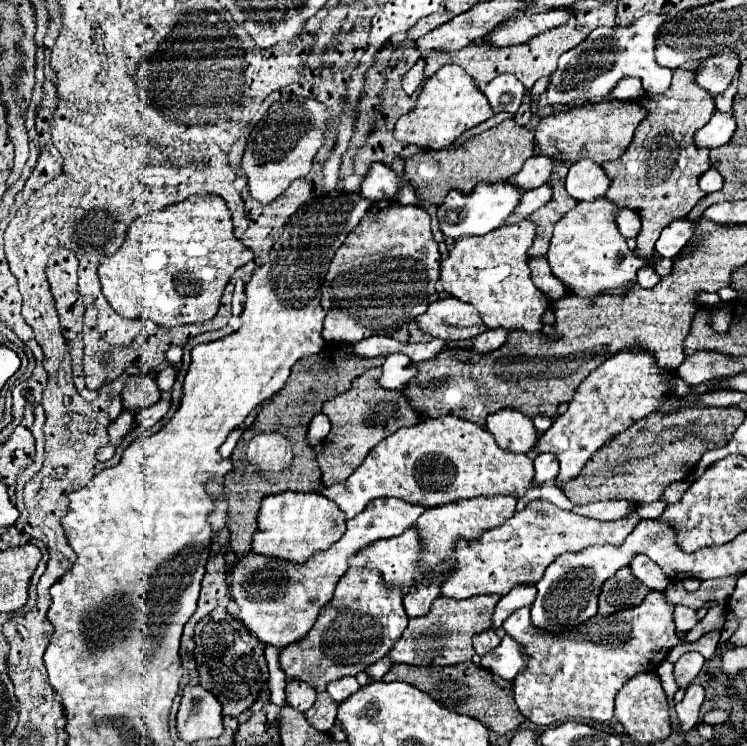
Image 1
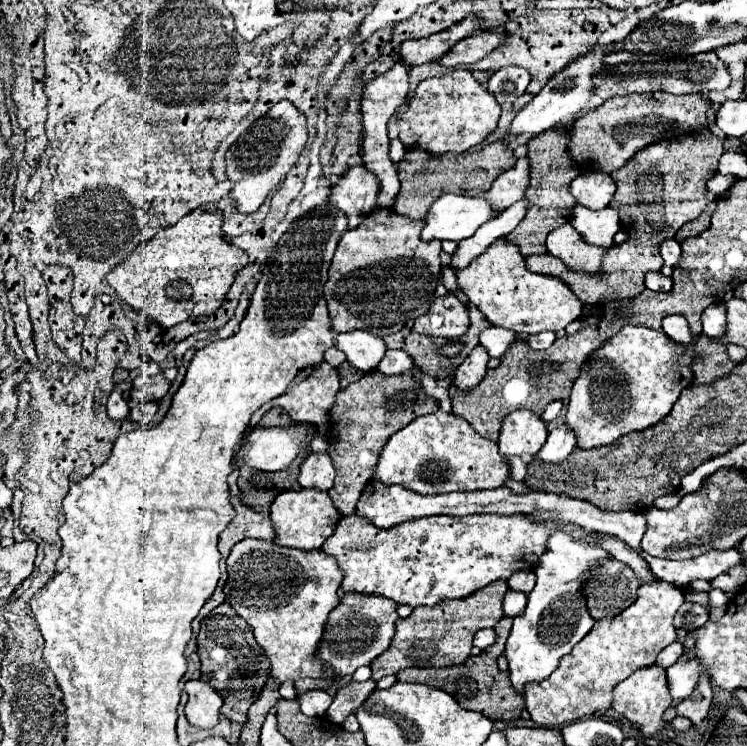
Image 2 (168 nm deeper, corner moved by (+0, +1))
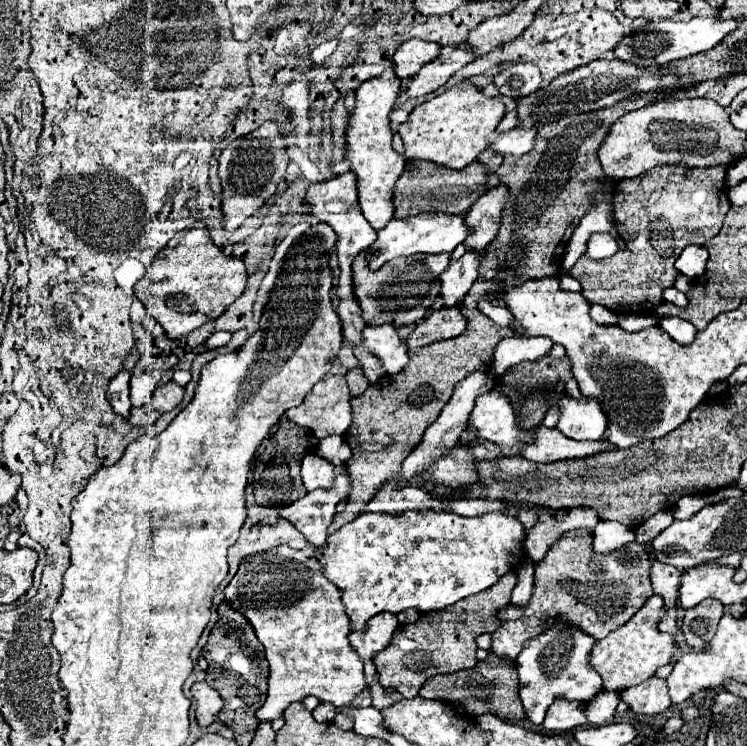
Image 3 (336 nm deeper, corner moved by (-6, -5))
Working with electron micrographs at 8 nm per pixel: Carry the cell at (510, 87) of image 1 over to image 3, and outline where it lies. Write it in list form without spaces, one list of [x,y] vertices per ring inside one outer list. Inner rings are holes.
[[[512,64],[508,68],[504,68],[502,72],[496,74],[494,84],[500,90],[500,94],[510,96],[510,98],[518,98],[518,96],[528,96],[530,92],[536,92],[540,88],[540,72],[536,64]]]

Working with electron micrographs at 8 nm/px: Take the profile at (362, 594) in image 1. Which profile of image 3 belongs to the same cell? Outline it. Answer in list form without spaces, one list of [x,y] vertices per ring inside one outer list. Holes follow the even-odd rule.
[[[380,612],[378,616],[368,620],[368,624],[362,632],[352,632],[350,634],[350,644],[362,660],[370,660],[382,648],[386,648],[386,644],[390,644],[390,638],[392,638],[396,626],[398,626],[396,614]]]

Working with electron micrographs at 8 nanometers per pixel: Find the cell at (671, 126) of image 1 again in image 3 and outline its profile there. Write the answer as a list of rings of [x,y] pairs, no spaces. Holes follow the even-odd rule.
[[[658,166],[646,176],[622,180],[616,186],[616,194],[612,198],[614,208],[614,222],[616,228],[624,240],[624,246],[604,260],[592,260],[588,256],[582,256],[570,272],[560,270],[560,274],[568,274],[582,284],[582,296],[590,304],[600,304],[612,310],[614,314],[630,314],[630,312],[642,312],[644,306],[658,306],[662,304],[662,292],[670,286],[674,286],[678,278],[678,270],[674,262],[682,254],[682,250],[690,244],[706,244],[710,238],[714,238],[720,228],[726,212],[730,210],[730,202],[726,196],[726,168],[684,168],[684,166]]]

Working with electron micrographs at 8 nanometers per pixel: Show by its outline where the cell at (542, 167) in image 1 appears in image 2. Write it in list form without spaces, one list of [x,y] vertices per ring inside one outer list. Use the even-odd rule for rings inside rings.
[[[520,158],[516,162],[514,168],[506,170],[504,174],[500,174],[492,188],[484,194],[488,198],[488,202],[492,204],[492,208],[496,212],[506,210],[508,206],[512,206],[514,202],[518,202],[526,190],[528,190],[528,182],[530,182],[530,166],[528,166],[528,158]]]

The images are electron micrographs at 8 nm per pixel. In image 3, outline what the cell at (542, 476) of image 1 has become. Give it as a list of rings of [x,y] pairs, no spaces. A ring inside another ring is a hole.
[[[568,394],[558,400],[560,418],[556,428],[572,440],[602,440],[606,432],[606,414],[594,398],[572,398]]]

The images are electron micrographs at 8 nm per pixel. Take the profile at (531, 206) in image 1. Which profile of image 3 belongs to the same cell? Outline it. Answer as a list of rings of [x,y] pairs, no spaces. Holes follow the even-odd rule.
[[[466,252],[462,258],[452,260],[450,266],[440,276],[440,296],[444,298],[444,306],[460,306],[468,290],[478,278],[478,264],[486,252]]]

